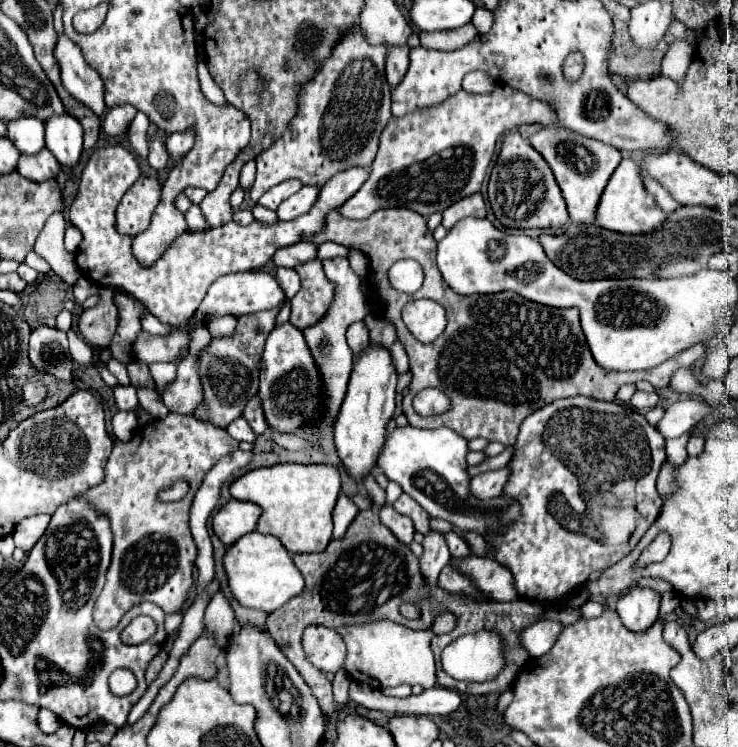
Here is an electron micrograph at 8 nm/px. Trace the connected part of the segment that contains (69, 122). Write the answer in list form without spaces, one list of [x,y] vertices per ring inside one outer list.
[[[53,116],[45,120],[45,140],[53,156],[67,168],[75,168],[83,152],[83,128],[73,116]]]

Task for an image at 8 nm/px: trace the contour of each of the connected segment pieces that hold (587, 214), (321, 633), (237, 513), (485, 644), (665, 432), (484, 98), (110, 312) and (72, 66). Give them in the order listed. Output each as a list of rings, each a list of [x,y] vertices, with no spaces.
[[[563,126],[541,128],[529,138],[529,142],[537,152],[541,152],[541,156],[553,168],[555,180],[567,202],[571,220],[577,224],[595,224],[595,212],[597,212],[601,192],[605,190],[605,184],[609,182],[611,174],[619,166],[623,154],[617,148],[601,144],[599,140],[593,140],[593,138],[585,138]]]
[[[307,626],[303,632],[303,650],[307,660],[321,672],[337,672],[345,662],[345,642],[325,626]]]
[[[233,498],[213,516],[213,532],[225,546],[231,546],[237,538],[255,530],[259,516],[261,508],[257,504]]]
[[[481,630],[477,634],[465,634],[453,640],[441,656],[443,670],[453,676],[455,680],[465,680],[465,682],[489,682],[495,680],[495,676],[503,670],[505,666],[505,656],[503,656],[503,638],[497,630]]]
[[[681,398],[665,410],[665,416],[659,422],[657,430],[663,438],[677,438],[689,432],[697,422],[701,422],[709,414],[713,414],[713,408],[709,404],[701,404],[693,398]]]
[[[497,84],[491,94],[469,94],[461,90],[449,100],[437,104],[437,108],[427,108],[425,112],[411,112],[409,116],[401,118],[393,116],[385,126],[385,132],[381,134],[379,152],[373,160],[369,180],[345,204],[341,204],[337,212],[349,220],[365,220],[381,208],[409,208],[421,216],[443,212],[457,200],[479,192],[485,180],[487,166],[495,154],[497,140],[507,130],[535,122],[541,126],[549,126],[553,120],[555,112],[549,108],[549,104],[533,100],[531,96],[517,92],[515,88],[509,88],[505,84]]]
[[[99,290],[101,302],[85,310],[79,320],[79,332],[81,336],[95,348],[105,348],[109,340],[115,334],[115,328],[119,324],[119,312],[117,306],[113,304],[113,292],[111,290]]]
[[[59,34],[55,46],[55,58],[61,70],[61,82],[65,90],[103,118],[107,108],[103,102],[103,80],[85,62],[81,48],[73,44],[73,40],[69,40],[65,34]]]

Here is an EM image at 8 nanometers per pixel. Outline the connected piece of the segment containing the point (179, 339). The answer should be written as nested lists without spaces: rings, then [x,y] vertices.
[[[141,330],[133,342],[133,360],[147,366],[153,362],[175,362],[189,348],[189,342],[191,336],[187,330],[175,330],[165,336],[151,336]]]

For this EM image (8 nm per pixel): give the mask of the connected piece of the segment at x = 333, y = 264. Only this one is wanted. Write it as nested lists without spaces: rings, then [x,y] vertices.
[[[347,258],[323,260],[323,270],[325,270],[327,280],[335,284],[335,298],[333,298],[333,304],[329,306],[327,314],[321,320],[317,320],[315,324],[311,324],[309,328],[305,328],[303,336],[305,336],[305,342],[309,344],[313,360],[317,364],[317,370],[321,372],[321,380],[325,384],[325,398],[327,398],[325,408],[329,408],[331,416],[321,416],[313,424],[303,424],[301,426],[301,436],[309,438],[309,440],[323,440],[323,438],[331,436],[333,422],[335,422],[337,412],[341,408],[341,402],[345,398],[349,374],[351,374],[351,368],[353,368],[353,352],[351,352],[351,348],[349,348],[349,344],[345,340],[345,332],[347,332],[349,324],[365,318],[369,314],[367,300],[365,300],[365,296],[359,290],[361,278],[351,270]]]

